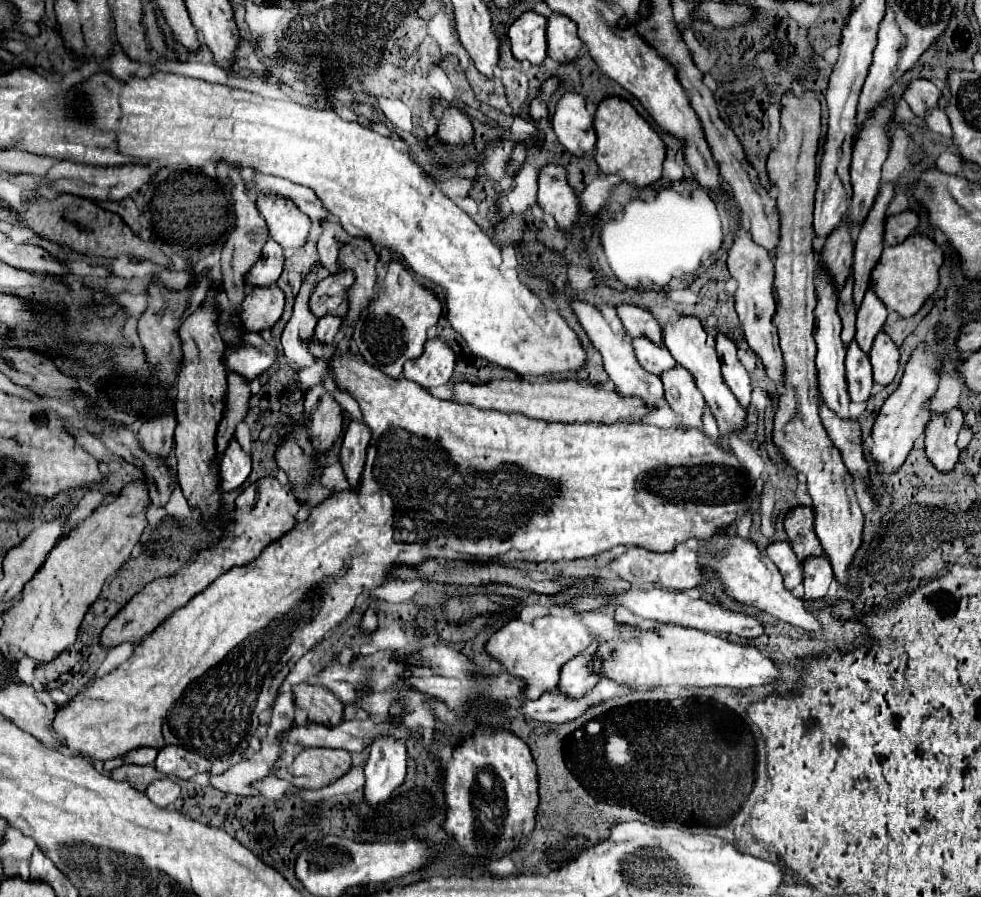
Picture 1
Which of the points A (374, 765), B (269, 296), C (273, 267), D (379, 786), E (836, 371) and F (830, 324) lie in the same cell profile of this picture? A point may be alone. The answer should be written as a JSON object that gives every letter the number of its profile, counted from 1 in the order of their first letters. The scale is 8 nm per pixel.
{"A":1,"B":2,"C":3,"D":1,"E":4,"F":4}

